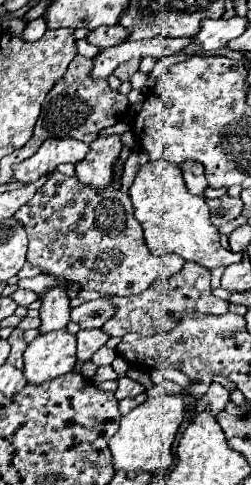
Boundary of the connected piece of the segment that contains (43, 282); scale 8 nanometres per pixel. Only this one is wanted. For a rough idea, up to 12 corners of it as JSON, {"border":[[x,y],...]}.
{"border":[[39,274],[19,280],[19,288],[45,294],[51,286],[61,284],[53,276]]}

